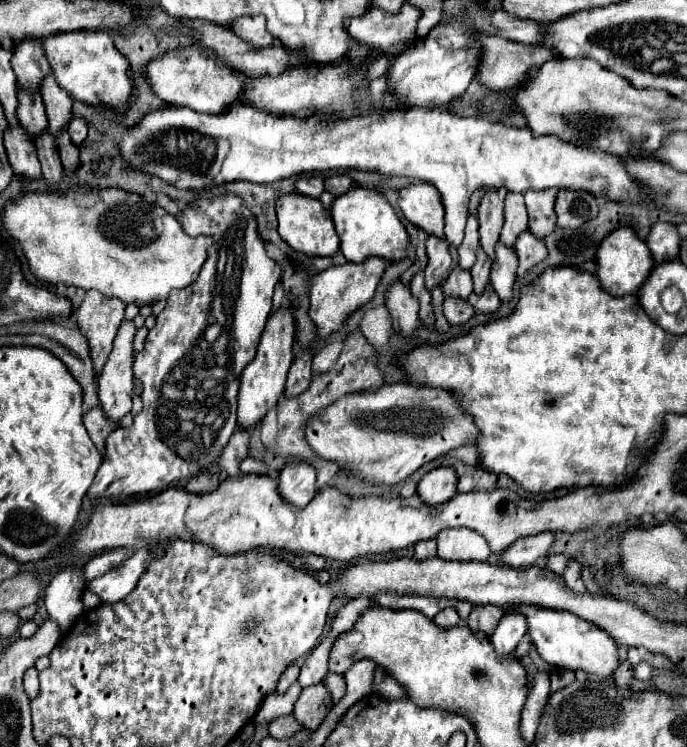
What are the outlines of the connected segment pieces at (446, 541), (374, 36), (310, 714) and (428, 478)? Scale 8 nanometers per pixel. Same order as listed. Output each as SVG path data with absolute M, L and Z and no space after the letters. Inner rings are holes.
M453 527L439 533L437 545L439 557L447 561L487 561L491 557L491 549L483 535L467 527Z
M405 3L397 15L373 7L363 17L347 21L347 29L369 49L397 57L417 41L419 17L421 9L411 3Z
M319 683L315 687L303 689L293 715L301 725L315 731L321 725L321 721L327 717L327 713L331 711L331 707L333 707L331 693L323 683Z
M437 467L421 477L417 493L427 505L441 505L457 493L457 473L451 467Z

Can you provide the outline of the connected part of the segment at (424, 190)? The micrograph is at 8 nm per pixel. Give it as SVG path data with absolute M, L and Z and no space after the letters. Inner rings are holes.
M411 183L399 193L399 207L403 215L423 229L425 233L435 233L437 237L443 237L443 203L441 203L441 193L435 189L431 183Z

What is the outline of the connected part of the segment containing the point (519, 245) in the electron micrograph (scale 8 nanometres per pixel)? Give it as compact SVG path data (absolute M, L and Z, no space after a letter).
M529 229L519 235L519 239L515 241L515 249L519 253L519 269L517 269L519 277L523 277L533 265L537 265L547 257L545 241L535 237Z

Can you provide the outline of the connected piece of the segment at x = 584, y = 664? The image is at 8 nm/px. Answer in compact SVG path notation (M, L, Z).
M519 605L515 609L521 609L521 613L527 617L529 635L531 635L541 659L547 661L551 667L571 669L571 671L581 669L589 675L595 675L601 681L609 679L615 673L615 669L619 667L619 653L617 653L615 639L611 639L595 623L585 621L585 619L565 613L565 611L545 609L545 607L537 607L537 605Z

